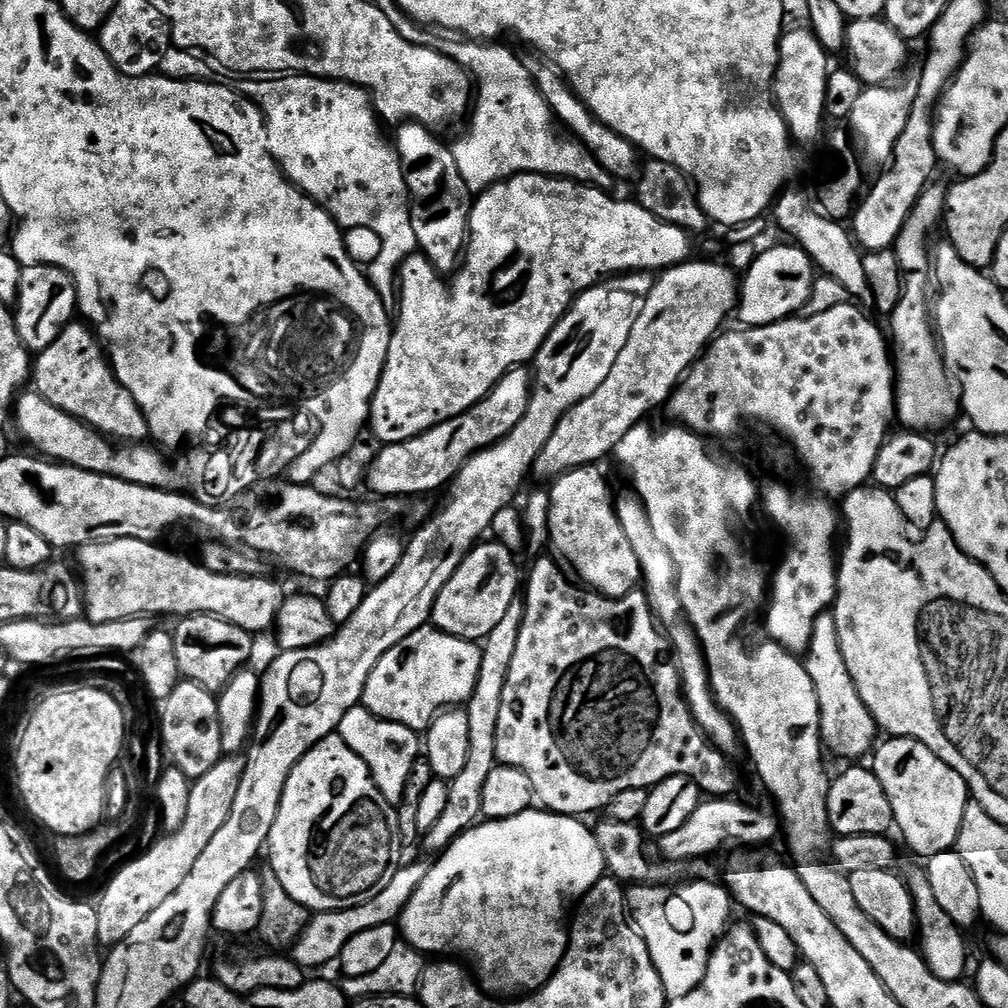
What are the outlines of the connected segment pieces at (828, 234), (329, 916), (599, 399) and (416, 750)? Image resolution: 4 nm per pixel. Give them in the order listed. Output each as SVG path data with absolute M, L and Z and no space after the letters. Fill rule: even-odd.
M788 190L775 201L776 224L784 232L789 232L791 239L807 252L813 265L823 275L840 282L848 291L849 297L856 302L871 301L870 282L866 282L864 256L858 247L853 233L843 223L824 215L814 207L800 192ZM813 206L813 209L812 209ZM821 268L821 269L820 269Z
M405 863L390 878L390 883L370 898L370 902L362 902L362 906L354 906L346 910L334 910L333 912L317 912L309 919L306 930L296 939L295 944L290 949L291 959L295 960L301 968L311 970L311 968L320 968L323 964L339 961L342 954L342 946L354 938L354 934L362 934L362 930L374 930L374 926L386 926L387 924L396 924L404 907L414 898L414 890L422 886L422 878L426 878L429 865L408 864Z
M696 259L665 268L655 277L646 306L642 306L642 314L638 314L638 322L634 322L634 330L630 330L630 338L627 339L626 346L622 346L622 352L615 359L606 382L602 382L602 386L598 386L598 390L590 394L590 398L582 398L582 402L575 404L561 418L554 434L550 434L550 442L546 442L536 459L535 475L551 481L563 472L587 464L599 465L603 456L611 457L615 453L618 442L622 442L622 438L630 434L635 424L647 421L648 415L655 408L663 409L667 405L668 398L675 392L677 384L687 376L689 368L704 355L708 345L725 327L724 319L731 312L733 315L738 304L738 276L724 264Z
M363 706L351 708L342 718L338 734L368 764L372 777L376 779L376 785L393 806L400 804L404 799L404 792L407 791L407 780L410 779L417 759L422 756L422 740L414 730L402 726L398 722L390 722L378 718L374 713L369 712Z

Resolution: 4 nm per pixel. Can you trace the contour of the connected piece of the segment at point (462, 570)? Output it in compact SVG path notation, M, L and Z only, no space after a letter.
M481 542L469 552L454 578L442 586L442 594L438 594L434 602L431 623L463 640L484 641L490 630L502 622L506 610L510 610L510 602L518 598L522 588L522 568L520 572L514 552L499 542L488 543Z

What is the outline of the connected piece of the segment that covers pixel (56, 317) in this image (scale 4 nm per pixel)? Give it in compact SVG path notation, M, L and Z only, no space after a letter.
M30 264L24 268L14 315L16 329L29 353L45 352L54 342L54 338L62 334L64 327L73 323L77 312L76 284L67 270L56 268L53 264Z

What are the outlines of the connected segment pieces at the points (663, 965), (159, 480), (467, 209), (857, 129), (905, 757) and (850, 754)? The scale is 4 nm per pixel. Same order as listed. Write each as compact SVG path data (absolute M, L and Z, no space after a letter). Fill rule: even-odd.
M692 878L689 881L689 884L676 882L671 886L636 886L626 896L631 919L650 950L665 993L673 1000L700 987L702 978L706 978L712 949L733 919L734 901L727 887L712 880Z
M35 390L21 391L14 405L14 420L15 416L21 434L37 448L33 449L53 462L73 464L75 468L103 476L122 478L138 486L170 489L173 465L169 461L164 461L160 457L161 449L151 443L128 442L123 446L117 446L103 432L66 414L58 406L46 402L46 398L42 398Z
M405 122L395 132L394 147L404 167L408 195L412 199L412 221L419 251L437 272L455 273L470 239L473 193L462 182L462 174L458 174L451 147L444 145L433 129Z
M908 70L899 77L895 86L868 86L858 94L858 102L854 102L854 110L850 117L850 132L864 160L866 158L884 165L891 161L894 146L906 130L906 122L910 118L910 110L914 106L920 83L919 71Z
M894 736L885 741L885 744L880 742L875 745L870 756L870 767L878 782L882 782L882 790L886 790L886 796L890 798L895 827L898 832L900 828L909 850L917 852L921 858L953 851L962 830L962 814L966 814L966 806L970 803L968 784L960 777L958 770L946 766L946 762L942 762L942 758L938 758L930 746L909 736Z
M824 613L816 620L811 646L806 654L804 665L818 694L820 736L825 749L831 755L833 753L848 760L846 762L854 762L867 757L877 741L878 724L865 702L861 700L856 683L846 668L840 646L839 623L835 613ZM852 736L864 736L864 740L852 740Z

